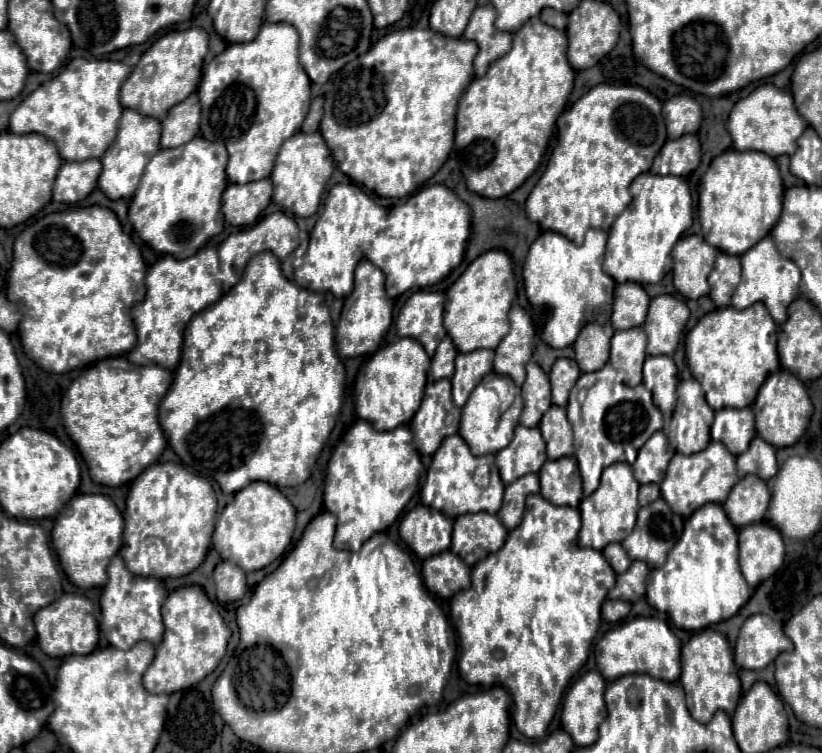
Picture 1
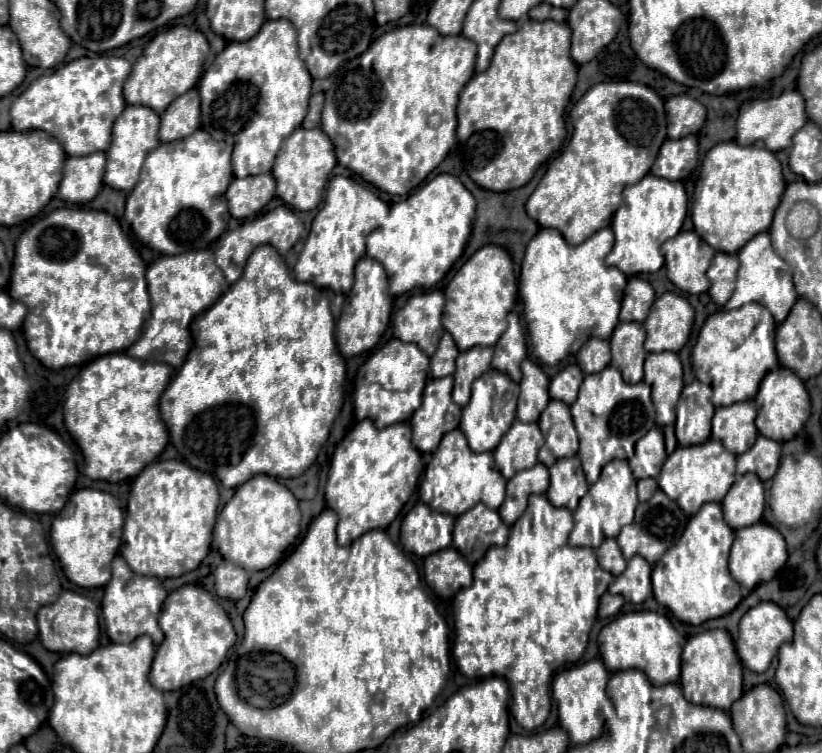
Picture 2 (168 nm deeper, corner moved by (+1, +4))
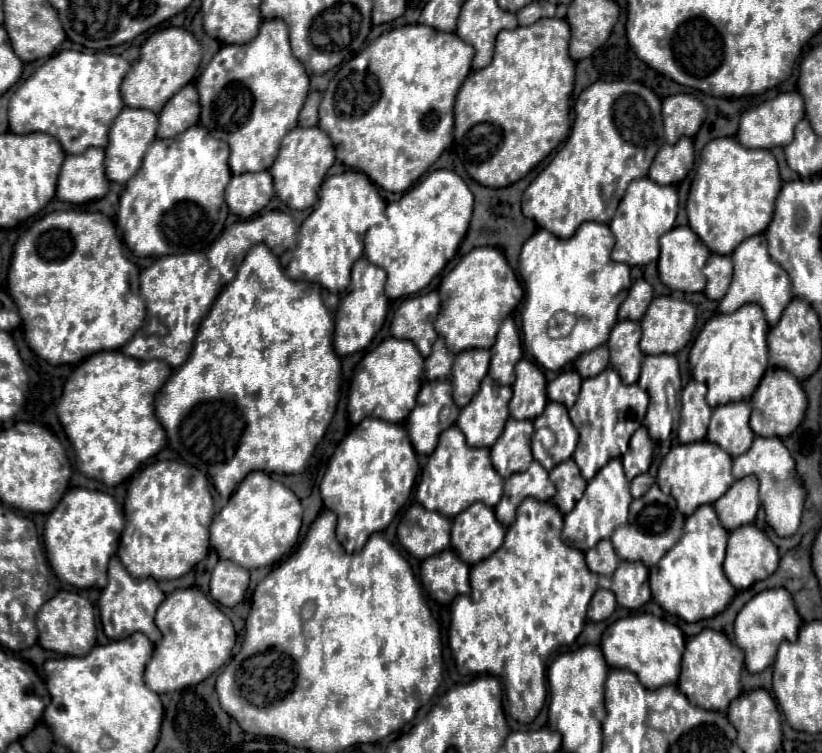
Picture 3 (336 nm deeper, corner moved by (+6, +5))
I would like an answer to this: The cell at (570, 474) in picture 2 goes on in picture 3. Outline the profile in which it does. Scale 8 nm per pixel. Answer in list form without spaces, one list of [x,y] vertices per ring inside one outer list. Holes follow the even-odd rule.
[[[571,458],[567,462],[557,464],[553,470],[549,470],[549,478],[553,480],[553,484],[557,488],[557,494],[553,496],[551,502],[563,514],[567,514],[575,506],[575,502],[583,496],[587,482],[583,480],[577,464]]]

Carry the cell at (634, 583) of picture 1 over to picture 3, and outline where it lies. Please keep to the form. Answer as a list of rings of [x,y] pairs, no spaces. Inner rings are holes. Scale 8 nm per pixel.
[[[623,560],[615,574],[611,576],[611,592],[617,598],[617,604],[623,608],[639,608],[649,598],[649,586],[647,586],[647,566],[643,562],[629,562]]]

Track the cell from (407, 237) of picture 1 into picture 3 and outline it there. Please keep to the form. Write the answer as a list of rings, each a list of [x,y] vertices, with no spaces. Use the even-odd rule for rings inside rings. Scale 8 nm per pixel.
[[[435,170],[413,186],[401,200],[387,206],[387,220],[367,232],[365,256],[387,272],[385,295],[391,300],[411,296],[429,286],[429,282],[457,254],[467,234],[473,212],[473,194],[451,170]]]

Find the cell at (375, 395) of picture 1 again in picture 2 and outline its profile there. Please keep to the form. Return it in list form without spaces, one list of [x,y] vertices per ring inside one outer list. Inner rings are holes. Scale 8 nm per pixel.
[[[400,339],[388,341],[358,369],[354,391],[356,419],[358,421],[372,419],[376,427],[388,427],[392,423],[408,421],[412,417],[412,411],[420,407],[428,365],[430,365],[428,355],[424,355],[424,351],[416,347],[416,343],[404,343]]]

